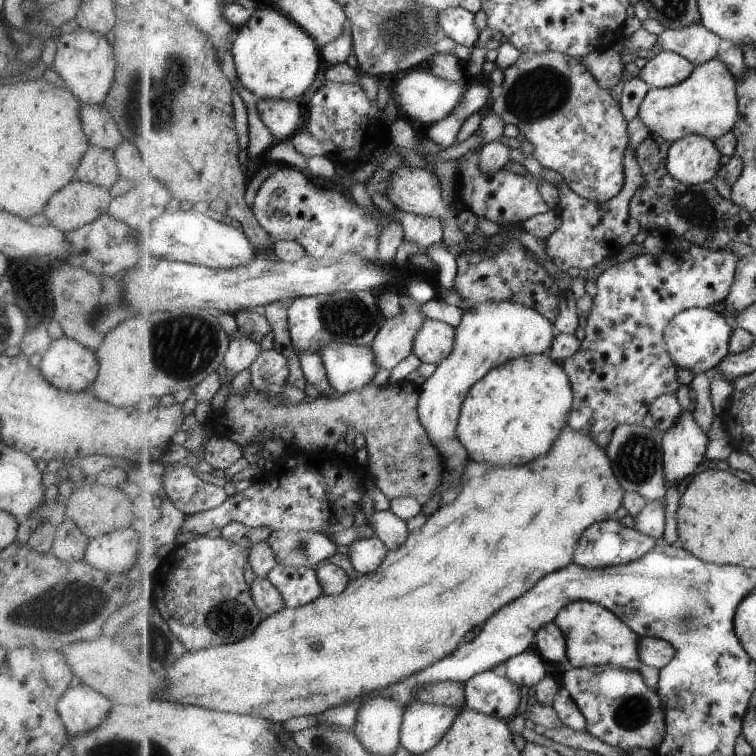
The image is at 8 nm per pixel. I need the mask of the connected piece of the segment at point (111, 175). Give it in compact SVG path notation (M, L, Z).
M89 145L75 169L73 179L109 189L119 177L113 153Z

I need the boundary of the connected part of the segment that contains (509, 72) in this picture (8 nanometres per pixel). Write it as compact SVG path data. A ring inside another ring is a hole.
M547 51L544 53L523 53L504 72L502 93L490 108L505 124L512 123L525 133L534 146L535 159L543 167L560 172L565 182L586 199L604 203L617 196L625 184L624 156L629 146L627 120L621 112L619 101L613 98L610 89L605 89L592 70L587 68L581 57L572 57L564 52ZM571 104L569 116L555 116L553 110L561 110Z

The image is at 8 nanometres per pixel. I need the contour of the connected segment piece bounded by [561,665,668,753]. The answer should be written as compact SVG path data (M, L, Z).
M595 665L575 667L565 672L561 678L561 686L571 693L579 710L585 715L587 731L618 749L648 748L656 753L668 730L664 702L658 689L651 688L640 671L632 671L632 687L622 697L612 699L599 691L589 689L591 676L599 670Z

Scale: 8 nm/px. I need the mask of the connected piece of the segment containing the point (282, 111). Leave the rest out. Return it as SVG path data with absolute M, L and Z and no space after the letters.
M258 99L257 111L277 142L292 138L299 131L304 116L294 99Z

